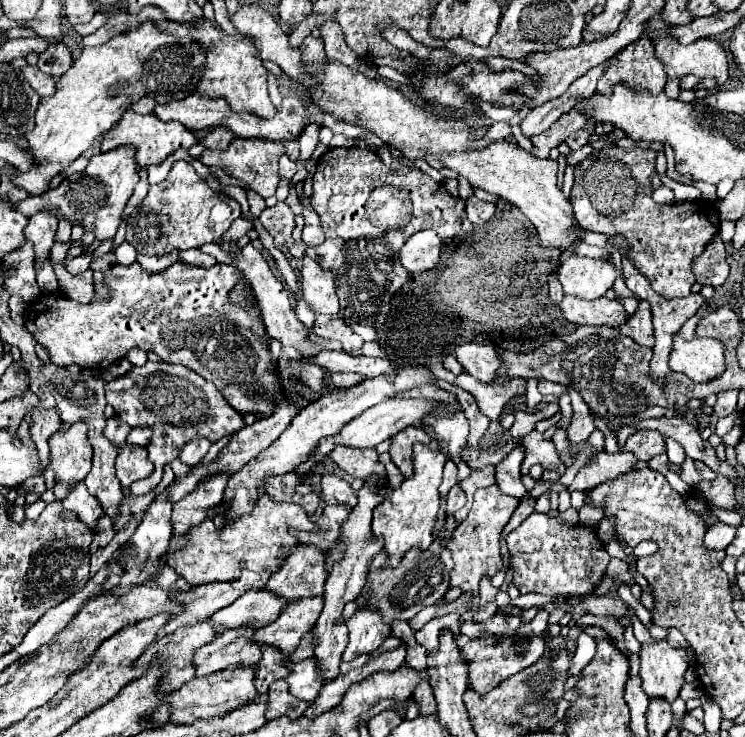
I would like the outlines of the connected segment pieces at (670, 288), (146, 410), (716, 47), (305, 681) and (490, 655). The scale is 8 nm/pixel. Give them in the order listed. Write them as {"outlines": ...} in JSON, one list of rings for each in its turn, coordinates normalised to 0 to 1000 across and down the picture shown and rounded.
{"outlines":[[[[821,197],[795,205],[770,227],[770,254],[765,273],[779,308],[811,319],[832,316],[840,322],[846,332],[846,349],[872,379],[881,398],[894,406],[921,403],[926,400],[926,389],[934,384],[929,357],[964,319],[966,297],[958,275],[945,270],[883,278],[875,270],[878,229],[878,202],[832,202],[830,197]]],[[[196,490],[196,495],[177,498],[169,509],[142,520],[142,547],[150,550],[153,560],[174,579],[201,579],[207,588],[196,612],[208,635],[200,647],[173,661],[181,673],[201,668],[215,655],[220,631],[239,623],[247,601],[263,593],[277,593],[290,601],[328,579],[325,563],[303,547],[298,533],[282,522],[282,517],[247,495],[228,495],[220,490]]],[[[889,15],[881,18],[878,23],[872,23],[872,28],[867,28],[867,37],[864,37],[864,47],[878,56],[881,75],[886,75],[891,88],[894,88],[894,99],[897,99],[897,113],[894,113],[894,121],[891,121],[894,129],[902,132],[902,134],[910,132],[913,107],[921,104],[921,102],[934,102],[940,107],[958,104],[969,115],[977,107],[977,77],[974,77],[969,58],[950,53],[950,50],[942,50],[942,53],[934,53],[926,61],[915,61],[907,50],[902,50],[902,39],[905,39],[905,34],[899,34],[889,26]]],[[[413,891],[403,900],[389,902],[389,908],[392,913],[384,921],[389,929],[389,940],[400,948],[419,954],[435,929],[435,927],[427,927],[427,900],[421,897],[421,891]]],[[[728,829],[719,832],[719,837],[711,845],[701,845],[693,856],[693,862],[687,864],[674,864],[668,867],[666,862],[652,864],[652,867],[634,867],[620,878],[620,897],[628,900],[628,916],[631,916],[631,932],[639,940],[655,940],[658,935],[663,935],[677,916],[690,916],[706,905],[711,905],[714,900],[722,897],[722,891],[728,891],[730,881],[733,881],[733,870],[728,864],[730,853],[736,848],[736,840],[728,837]]]]}

